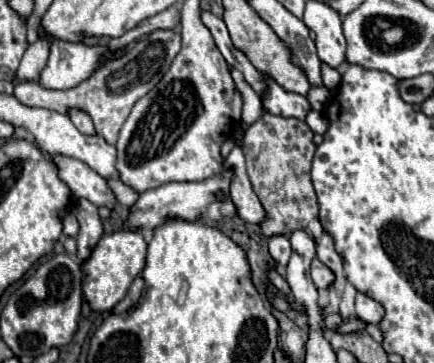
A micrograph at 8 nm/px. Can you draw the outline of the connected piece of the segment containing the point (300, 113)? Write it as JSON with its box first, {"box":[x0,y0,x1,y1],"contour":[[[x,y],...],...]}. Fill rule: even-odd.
{"box":[263,76,311,120],"contour":[[[267,76],[267,84],[269,84],[269,90],[263,96],[263,106],[265,106],[267,112],[279,114],[279,116],[293,116],[293,118],[305,120],[307,112],[311,110],[311,106],[309,106],[309,102],[307,102],[305,96],[293,94],[293,92],[285,92],[269,76]]]}

